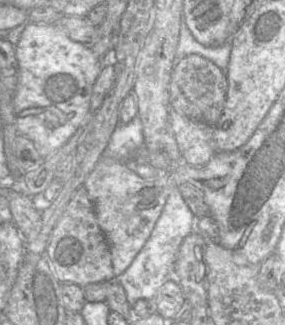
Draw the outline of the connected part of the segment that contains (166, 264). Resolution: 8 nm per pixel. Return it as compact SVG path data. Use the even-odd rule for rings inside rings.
M179 188L173 189L164 205L148 240L130 267L116 279L123 286L129 306L137 300L156 300L159 288L169 280L176 280L175 262L183 240L196 230L197 217L183 199Z

